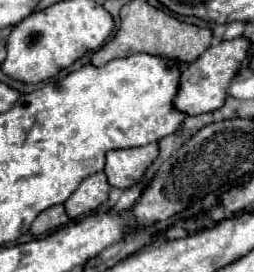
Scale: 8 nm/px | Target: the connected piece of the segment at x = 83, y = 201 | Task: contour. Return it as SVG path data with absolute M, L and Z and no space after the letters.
M103 172L87 176L79 188L65 200L65 212L69 218L79 218L83 214L91 214L99 204L103 204L109 196L109 182Z

